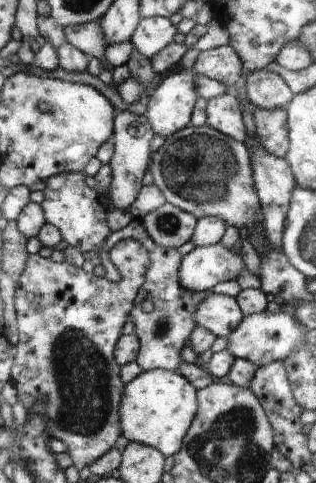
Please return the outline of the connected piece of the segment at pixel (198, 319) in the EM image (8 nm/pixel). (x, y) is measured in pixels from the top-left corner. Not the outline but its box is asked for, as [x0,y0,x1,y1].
[194,290,244,338]

